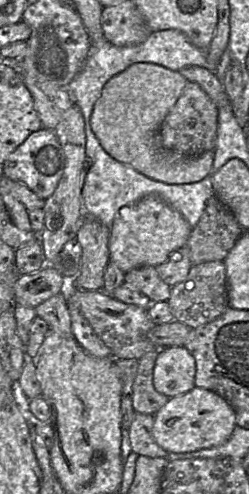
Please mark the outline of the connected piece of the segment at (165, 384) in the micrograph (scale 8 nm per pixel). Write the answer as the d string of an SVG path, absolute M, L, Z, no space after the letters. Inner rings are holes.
M184 346L160 349L153 371L155 389L171 398L194 388L196 363L188 349Z

